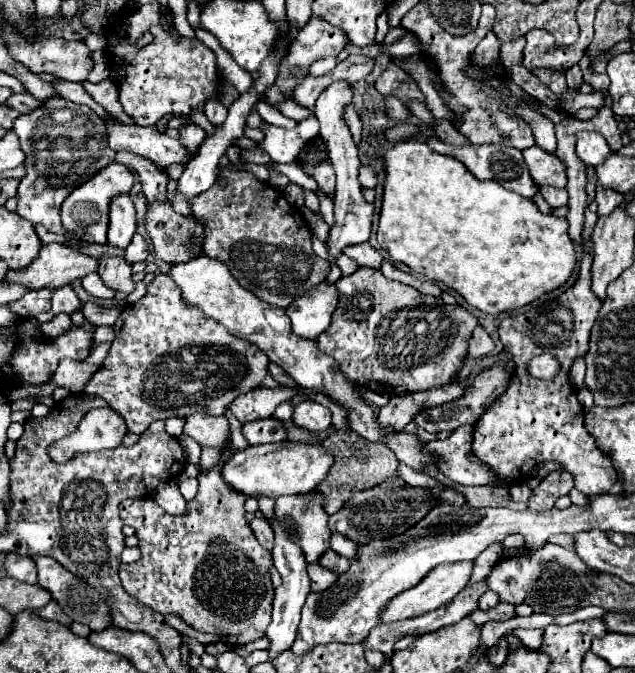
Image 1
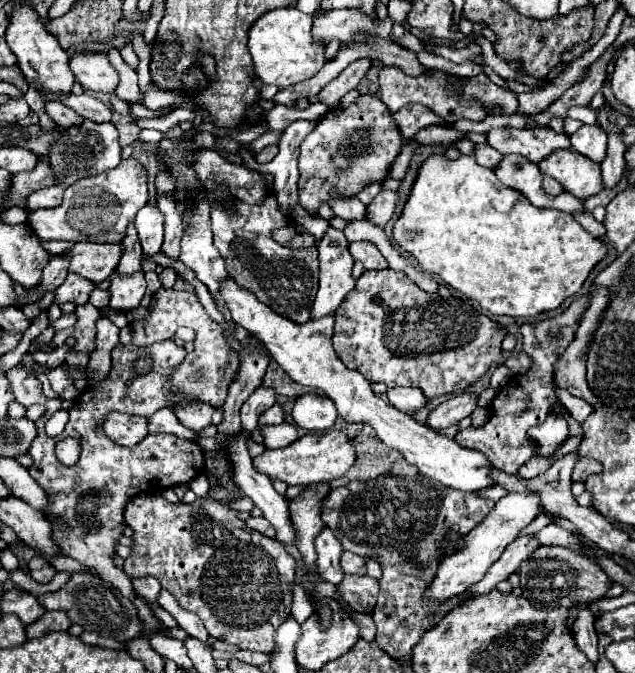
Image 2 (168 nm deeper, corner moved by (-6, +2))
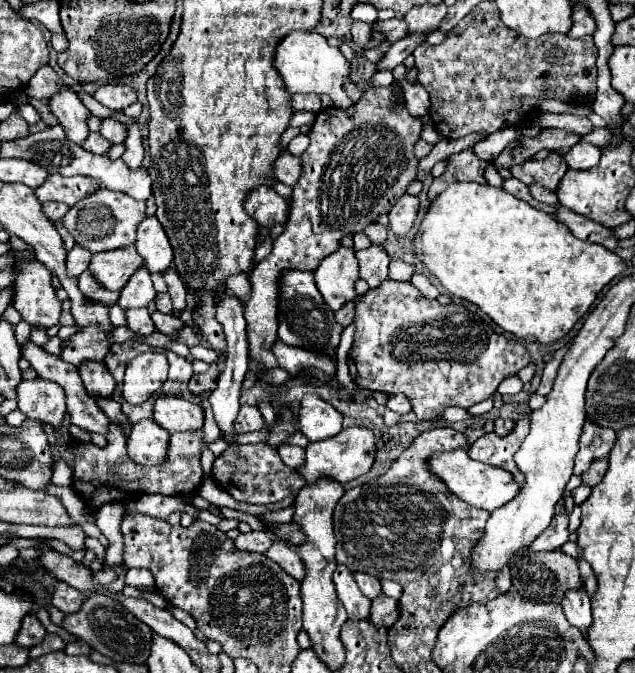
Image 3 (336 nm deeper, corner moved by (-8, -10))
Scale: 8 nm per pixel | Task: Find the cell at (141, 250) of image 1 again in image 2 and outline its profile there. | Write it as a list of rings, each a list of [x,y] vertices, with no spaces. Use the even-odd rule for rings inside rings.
[[[144,206],[134,218],[134,228],[138,232],[142,250],[146,256],[160,252],[164,242],[164,216],[156,206]]]

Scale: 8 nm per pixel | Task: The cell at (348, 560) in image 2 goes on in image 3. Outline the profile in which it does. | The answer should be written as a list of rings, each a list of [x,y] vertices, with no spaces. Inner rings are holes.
[[[354,572],[354,580],[356,580],[360,592],[362,592],[366,598],[376,598],[376,596],[380,596],[382,590],[380,590],[378,578],[368,576],[368,574],[364,574],[364,572]]]

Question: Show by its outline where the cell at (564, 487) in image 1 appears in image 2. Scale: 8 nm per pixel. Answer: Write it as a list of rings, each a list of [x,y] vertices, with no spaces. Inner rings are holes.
[[[580,458],[580,460],[578,460],[578,464],[574,466],[572,482],[584,482],[590,474],[596,474],[596,472],[602,472],[602,466],[600,466],[596,460]]]

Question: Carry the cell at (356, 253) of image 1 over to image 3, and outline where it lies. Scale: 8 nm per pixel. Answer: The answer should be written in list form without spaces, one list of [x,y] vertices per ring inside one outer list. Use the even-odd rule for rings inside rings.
[[[370,246],[366,250],[358,250],[356,258],[360,264],[360,278],[364,278],[370,288],[376,288],[388,278],[390,258],[382,246]]]

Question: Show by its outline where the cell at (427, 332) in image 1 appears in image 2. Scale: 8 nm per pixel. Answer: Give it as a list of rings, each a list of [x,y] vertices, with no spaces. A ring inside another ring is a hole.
[[[366,270],[354,290],[344,298],[336,310],[334,326],[334,350],[346,368],[358,370],[368,382],[384,382],[386,386],[414,386],[424,390],[428,400],[452,392],[462,392],[480,380],[492,364],[502,360],[502,340],[508,334],[502,326],[482,314],[474,304],[460,298],[442,298],[438,294],[426,294],[404,272],[396,270]]]

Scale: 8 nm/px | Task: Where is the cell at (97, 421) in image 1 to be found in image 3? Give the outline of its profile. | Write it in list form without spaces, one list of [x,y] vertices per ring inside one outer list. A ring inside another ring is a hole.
[[[140,420],[138,424],[132,426],[126,440],[128,456],[136,464],[144,466],[160,464],[166,456],[168,438],[170,434],[164,428],[160,428],[154,420]]]

